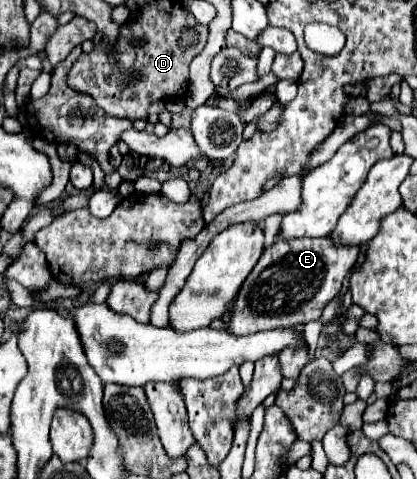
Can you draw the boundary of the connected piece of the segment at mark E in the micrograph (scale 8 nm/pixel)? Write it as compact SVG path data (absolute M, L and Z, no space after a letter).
M299 237L299 239L275 239L275 243L263 251L257 267L245 279L235 303L233 315L229 323L229 331L233 335L249 335L267 329L283 329L297 323L317 321L323 315L325 305L341 291L343 279L351 273L353 265L359 259L359 245L335 243L329 237Z

